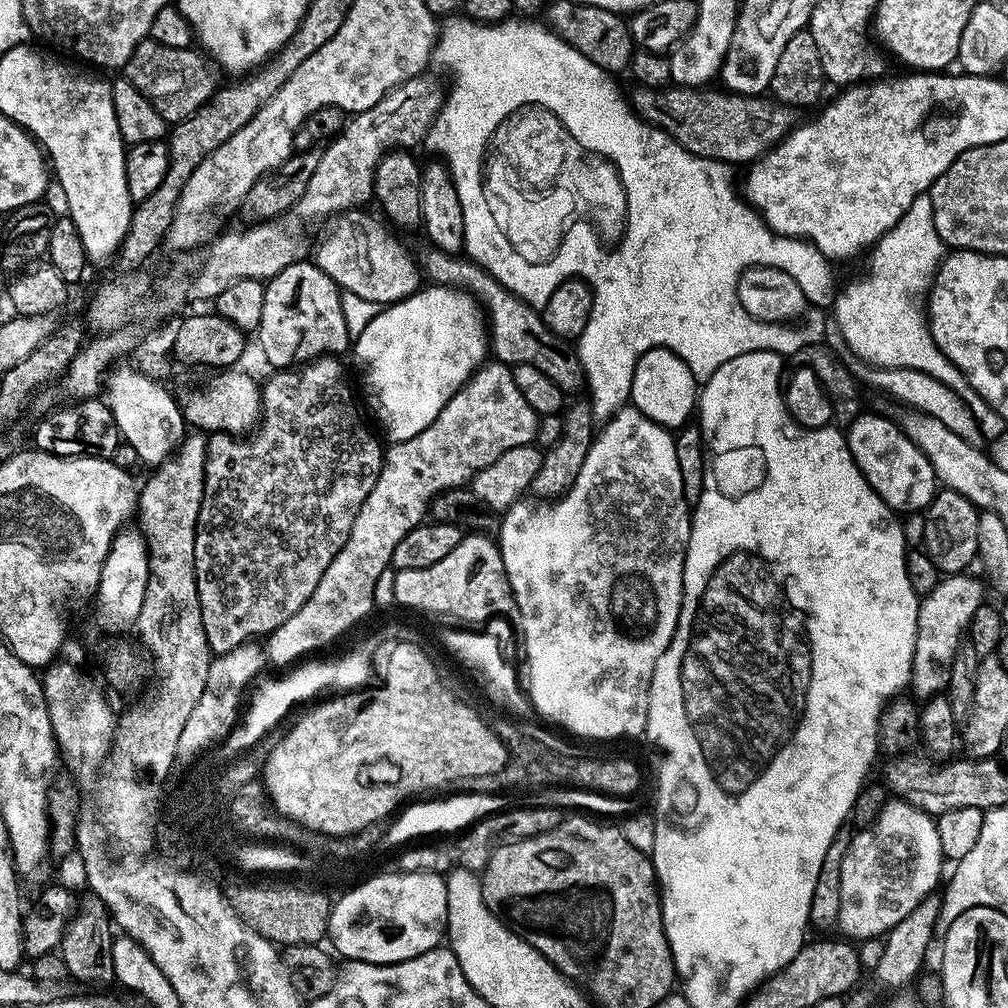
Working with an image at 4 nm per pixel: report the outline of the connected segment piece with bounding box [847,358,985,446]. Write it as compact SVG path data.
M855 358L849 359L847 365L857 381L863 382L865 385L867 385L866 383L873 384L878 391L893 396L898 403L908 404L904 406L909 409L922 412L930 418L938 418L938 422L942 422L942 426L954 430L954 434L958 434L958 438L962 438L966 442L977 446L985 443L978 422L974 422L974 414L970 410L970 406L966 406L966 402L962 402L962 398L958 398L958 394L954 394L954 390L950 390L950 386L938 382L938 378L930 378L930 374L922 374L922 370L874 368L870 364L865 364L863 360Z

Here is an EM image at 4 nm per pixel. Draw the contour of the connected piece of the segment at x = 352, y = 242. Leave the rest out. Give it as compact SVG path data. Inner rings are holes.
M349 210L335 217L333 224L336 225L316 248L314 263L341 289L358 294L358 298L366 298L366 302L381 306L397 304L420 291L421 269L417 261L416 264L412 261L411 254L387 232L389 229L383 223L376 224L374 217L362 213Z

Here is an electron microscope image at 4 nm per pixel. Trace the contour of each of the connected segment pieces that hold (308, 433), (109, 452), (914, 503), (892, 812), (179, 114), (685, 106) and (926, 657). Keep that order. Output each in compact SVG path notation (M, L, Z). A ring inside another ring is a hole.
M332 354L317 356L306 364L273 371L271 373L273 376L262 384L260 418L251 433L231 436L229 432L213 432L207 437L208 457L204 463L204 497L200 503L194 538L194 570L198 586L198 602L202 606L202 626L206 630L208 650L213 654L223 654L257 638L267 637L268 633L282 626L286 618L302 610L306 598L314 594L314 586L318 586L322 574L326 574L326 566L334 562L338 550L342 550L342 546L350 538L354 518L358 518L358 510L362 502L366 502L378 478L382 463L382 444L380 448L379 442L372 437L371 430L364 425L364 420L360 417L355 402L352 401L352 388L344 377L344 368L336 360L339 359Z
M80 398L68 403L72 404L56 408L49 416L41 418L36 428L35 447L55 456L115 457L116 447L121 447L122 437L107 403L100 398Z
M861 412L847 425L846 435L856 465L891 510L898 514L914 514L927 509L938 488L936 475L929 459L894 420Z
M897 798L890 800L889 804L881 806L880 813L876 816L876 821L869 828L862 829L860 833L857 831L853 835L850 846L846 850L846 858L842 858L842 910L838 912L838 928L839 931L845 932L841 932L845 937L851 938L856 942L869 940L872 936L883 937L894 926L898 926L898 922L902 922L902 918L906 918L906 914L910 914L910 910L914 910L914 906L918 906L918 902L922 902L926 897L933 895L937 891L936 883L940 880L940 871L946 867L942 842L938 842L938 830L936 829L935 819L922 810L908 804L905 800Z
M151 38L143 40L122 69L123 79L128 80L162 114L165 125L180 124L218 91L216 84L217 69L210 63L209 57L195 47L175 48L162 46Z
M639 86L633 87L633 92L630 92L630 103L632 109L638 113L643 120L647 120L649 124L653 124L654 127L662 129L666 134L670 134L670 138L674 138L682 145L686 150L690 150L696 156L701 156L707 160L720 160L723 164L730 164L733 166L739 166L739 164L744 164L743 166L751 165L752 161L760 159L760 157L765 156L774 145L780 143L789 132L792 131L794 127L794 119L792 120L792 115L794 115L793 109L787 104L781 104L771 98L765 98L763 95L759 96L738 96L735 94L727 94L725 91L720 90L720 93L708 92L712 90L701 90L699 88L685 88L683 86L669 86L662 89L655 88L641 88Z
M972 574L941 575L938 586L934 586L934 590L920 601L910 692L921 701L939 696L947 689L954 656L958 652L960 642L965 639L970 622L974 618L974 610L978 610L978 606L986 602L985 581L975 580L968 575Z

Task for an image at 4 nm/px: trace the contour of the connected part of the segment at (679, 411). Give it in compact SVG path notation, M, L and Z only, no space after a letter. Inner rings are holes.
M651 348L636 363L632 379L631 407L669 430L679 430L693 419L698 408L698 381L686 362L671 348Z

